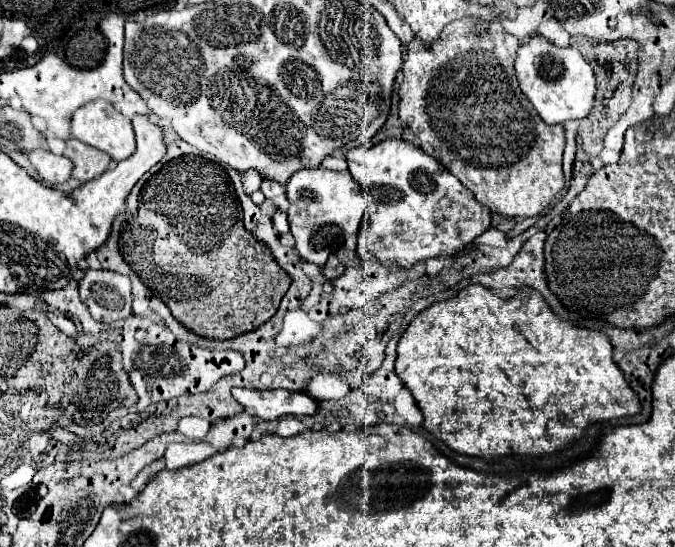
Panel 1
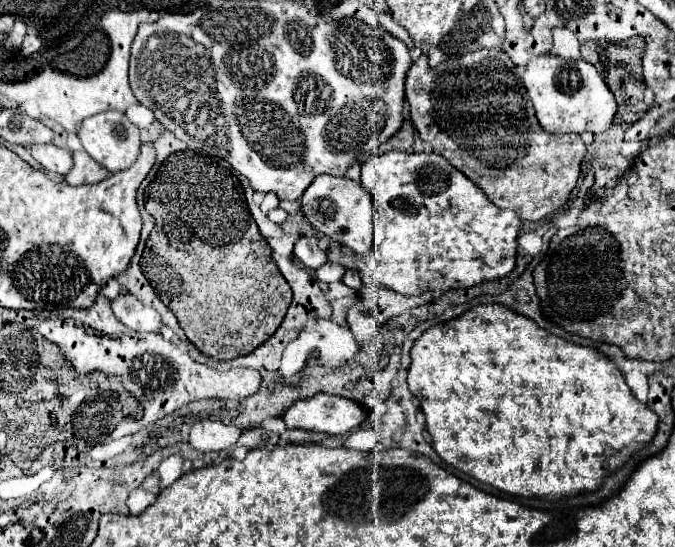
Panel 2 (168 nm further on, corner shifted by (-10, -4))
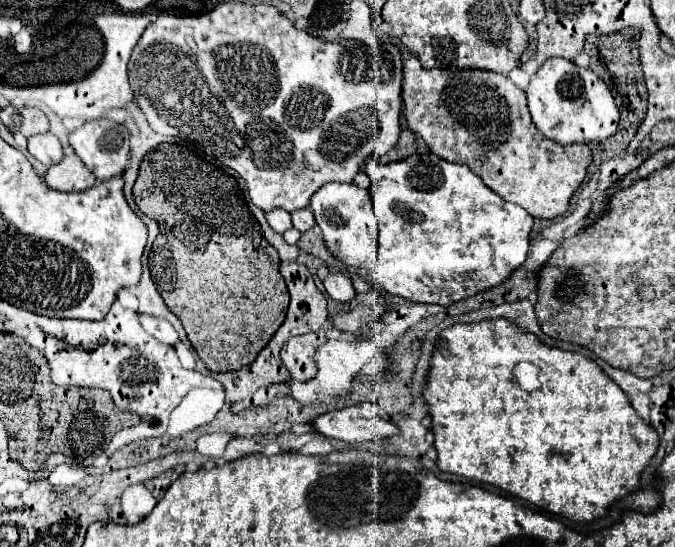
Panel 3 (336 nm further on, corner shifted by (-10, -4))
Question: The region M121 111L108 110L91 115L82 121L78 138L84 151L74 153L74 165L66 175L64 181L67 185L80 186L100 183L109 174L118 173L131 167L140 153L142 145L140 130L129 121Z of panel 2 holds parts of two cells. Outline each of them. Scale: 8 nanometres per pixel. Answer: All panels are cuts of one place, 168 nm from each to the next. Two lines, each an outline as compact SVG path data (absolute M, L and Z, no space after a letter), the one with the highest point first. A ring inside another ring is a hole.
M108 110L91 115L82 121L78 138L84 151L106 169L107 174L118 173L131 167L140 153L142 145L140 130L129 121L128 117L121 111Z
M76 151L74 153L74 165L64 176L64 181L67 185L80 186L100 183L106 177L109 177L106 169L96 163L86 151Z

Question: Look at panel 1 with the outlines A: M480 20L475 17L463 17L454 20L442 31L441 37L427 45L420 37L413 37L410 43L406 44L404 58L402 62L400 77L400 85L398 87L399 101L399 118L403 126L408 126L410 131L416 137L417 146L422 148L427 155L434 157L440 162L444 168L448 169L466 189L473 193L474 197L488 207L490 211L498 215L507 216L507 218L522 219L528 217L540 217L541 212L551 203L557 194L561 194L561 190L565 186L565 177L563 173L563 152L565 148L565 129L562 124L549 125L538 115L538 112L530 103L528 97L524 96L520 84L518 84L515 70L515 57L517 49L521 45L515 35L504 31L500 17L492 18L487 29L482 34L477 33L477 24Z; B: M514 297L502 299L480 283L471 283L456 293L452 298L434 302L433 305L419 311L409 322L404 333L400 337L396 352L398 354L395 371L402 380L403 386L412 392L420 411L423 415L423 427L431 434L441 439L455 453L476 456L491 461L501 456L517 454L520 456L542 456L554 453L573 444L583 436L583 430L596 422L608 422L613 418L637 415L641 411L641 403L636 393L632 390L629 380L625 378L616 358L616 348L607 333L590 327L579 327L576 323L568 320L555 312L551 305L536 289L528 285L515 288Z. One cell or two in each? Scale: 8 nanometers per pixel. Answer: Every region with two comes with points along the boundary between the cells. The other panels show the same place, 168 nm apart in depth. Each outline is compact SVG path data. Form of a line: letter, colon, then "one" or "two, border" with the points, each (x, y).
A: one
B: one

